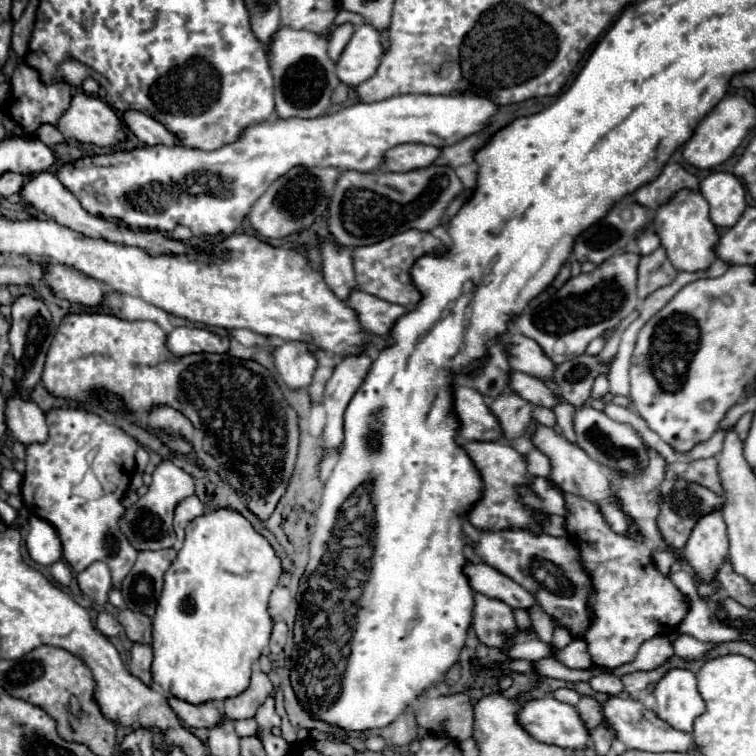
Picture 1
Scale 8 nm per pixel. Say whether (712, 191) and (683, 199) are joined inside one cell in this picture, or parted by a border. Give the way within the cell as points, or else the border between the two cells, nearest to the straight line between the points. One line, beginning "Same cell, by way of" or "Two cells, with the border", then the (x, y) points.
Two cells, with the border (698, 190), (709, 204), (709, 215), (711, 223), (714, 223), (714, 226), (717, 227), (717, 229), (720, 231)

